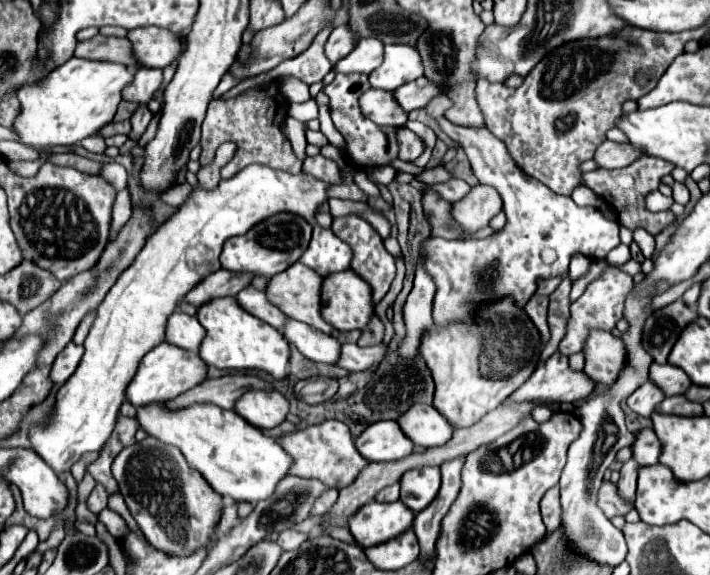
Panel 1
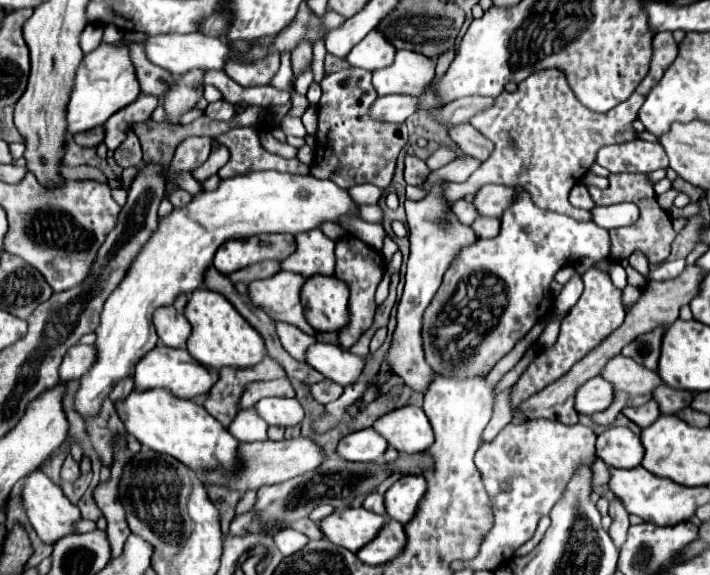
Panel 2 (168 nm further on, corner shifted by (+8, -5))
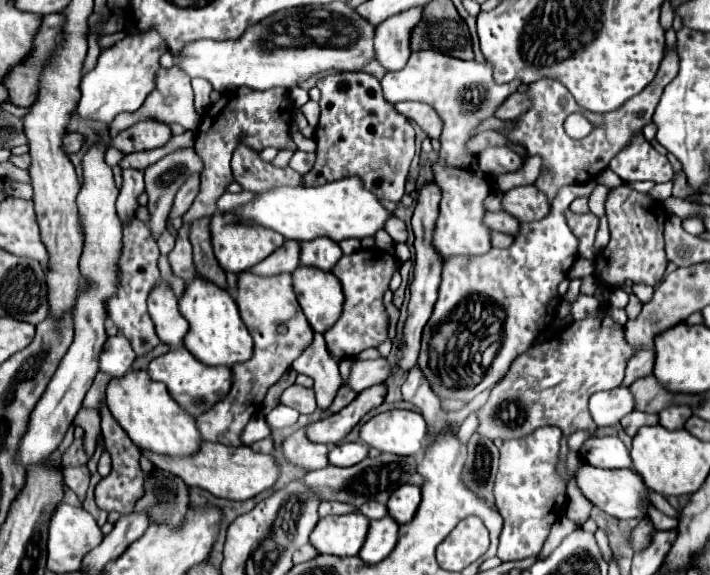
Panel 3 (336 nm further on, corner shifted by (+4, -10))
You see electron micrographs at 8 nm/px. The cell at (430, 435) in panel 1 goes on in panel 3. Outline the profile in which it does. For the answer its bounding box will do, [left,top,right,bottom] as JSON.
[360,410,426,456]

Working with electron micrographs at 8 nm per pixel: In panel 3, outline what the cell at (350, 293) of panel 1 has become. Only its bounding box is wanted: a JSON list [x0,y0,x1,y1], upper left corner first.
[292,266,342,332]

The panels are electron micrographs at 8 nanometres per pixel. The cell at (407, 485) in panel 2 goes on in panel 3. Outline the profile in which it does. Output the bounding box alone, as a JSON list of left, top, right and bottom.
[386,484,420,524]

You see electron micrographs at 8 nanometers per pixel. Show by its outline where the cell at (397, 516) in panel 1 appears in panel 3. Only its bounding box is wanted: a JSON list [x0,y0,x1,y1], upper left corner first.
[310,512,370,556]

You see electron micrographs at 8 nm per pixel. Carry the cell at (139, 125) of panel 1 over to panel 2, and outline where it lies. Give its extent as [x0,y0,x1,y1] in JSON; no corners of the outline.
[114,131,142,167]

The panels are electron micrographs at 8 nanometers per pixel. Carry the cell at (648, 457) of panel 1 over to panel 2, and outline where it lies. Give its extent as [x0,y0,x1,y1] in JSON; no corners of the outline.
[596,427,644,469]

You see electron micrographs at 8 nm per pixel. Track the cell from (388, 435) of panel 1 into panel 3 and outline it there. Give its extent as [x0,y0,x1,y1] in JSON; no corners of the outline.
[328,442,368,466]

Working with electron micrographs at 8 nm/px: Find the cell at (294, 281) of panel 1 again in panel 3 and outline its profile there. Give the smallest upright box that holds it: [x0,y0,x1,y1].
[196,272,314,446]

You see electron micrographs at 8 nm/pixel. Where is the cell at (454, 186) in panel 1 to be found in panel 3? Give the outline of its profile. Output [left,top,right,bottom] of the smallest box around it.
[484,212,520,236]

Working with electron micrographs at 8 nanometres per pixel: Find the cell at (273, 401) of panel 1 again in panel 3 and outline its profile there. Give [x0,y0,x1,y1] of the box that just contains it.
[266,404,298,428]

